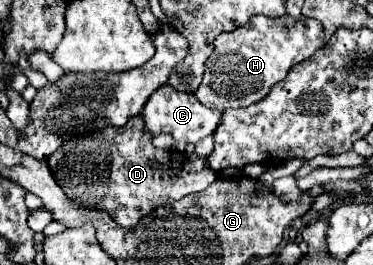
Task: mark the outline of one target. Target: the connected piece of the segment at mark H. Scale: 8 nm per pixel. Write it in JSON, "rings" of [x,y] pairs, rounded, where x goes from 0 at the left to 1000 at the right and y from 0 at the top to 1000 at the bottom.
{"rings":[[[678,60],[657,98],[598,121],[576,143],[571,204],[550,234],[550,287],[523,340],[528,377],[571,415],[657,408],[721,355],[721,340],[753,309],[775,257],[834,219],[861,174],[861,91],[834,68],[786,75],[780,60],[710,68]]]}

